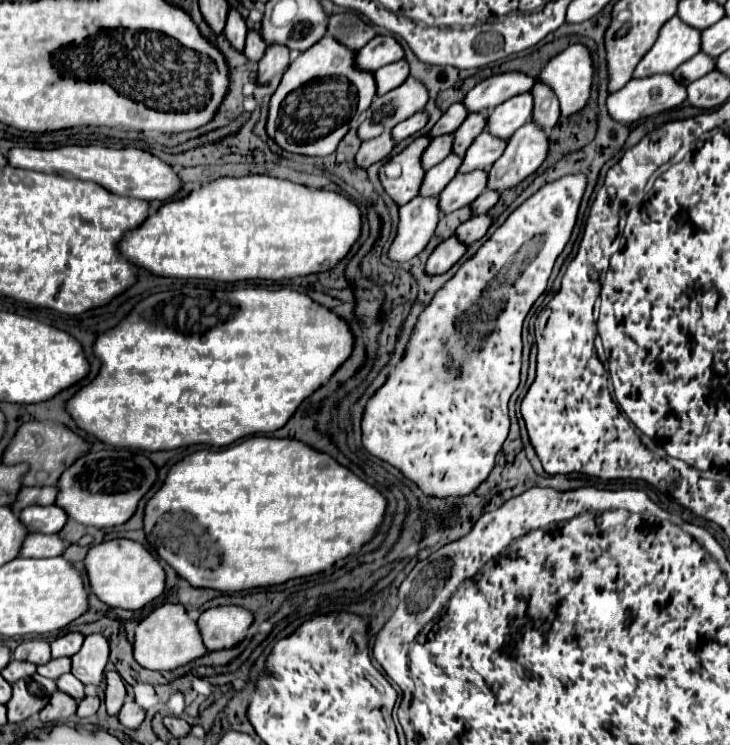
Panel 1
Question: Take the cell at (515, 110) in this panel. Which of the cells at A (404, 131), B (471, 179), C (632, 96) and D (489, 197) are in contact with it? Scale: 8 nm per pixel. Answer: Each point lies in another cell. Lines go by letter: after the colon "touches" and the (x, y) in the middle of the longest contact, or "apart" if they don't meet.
A: apart
B: apart
C: apart
D: apart

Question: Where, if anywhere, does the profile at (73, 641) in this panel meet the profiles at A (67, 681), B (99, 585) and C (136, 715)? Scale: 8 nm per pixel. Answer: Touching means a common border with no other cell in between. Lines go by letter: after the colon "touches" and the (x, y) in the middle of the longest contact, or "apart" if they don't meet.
A: apart
B: apart
C: apart

